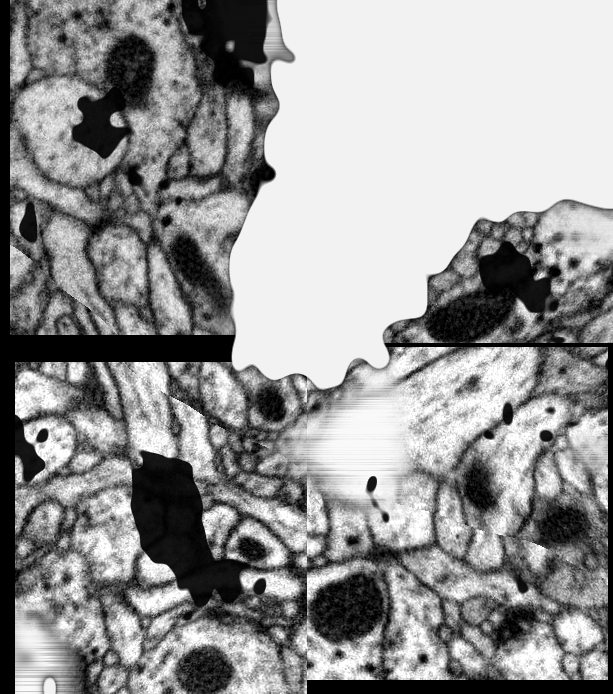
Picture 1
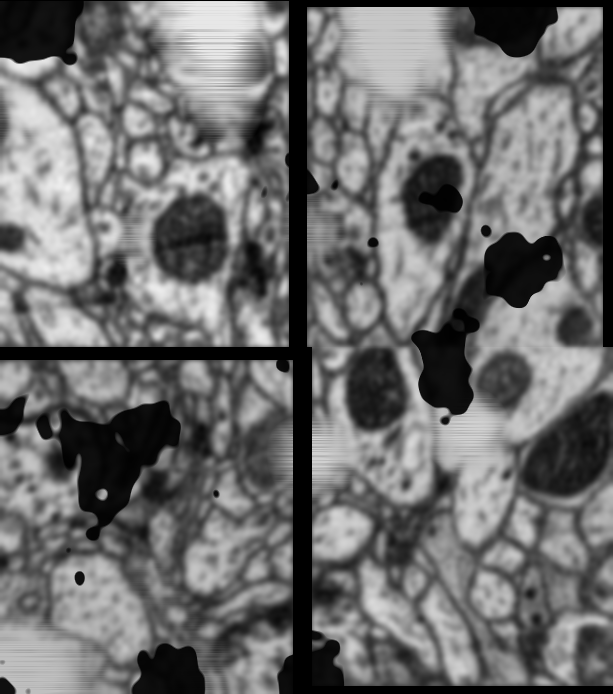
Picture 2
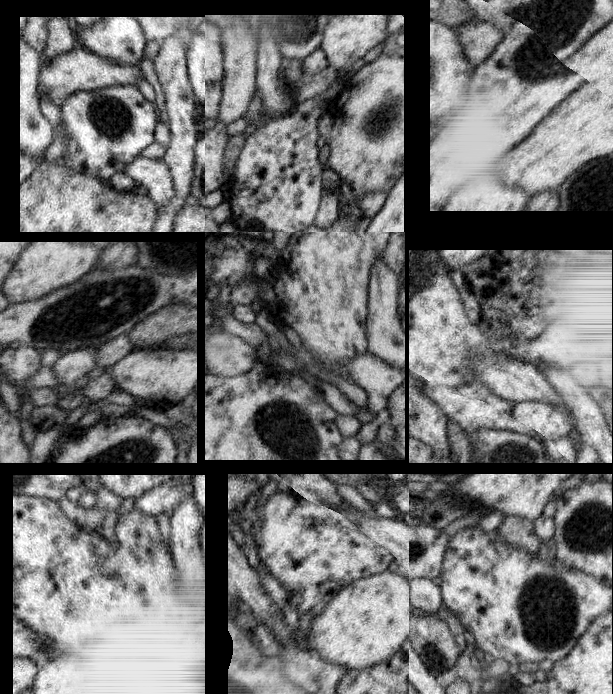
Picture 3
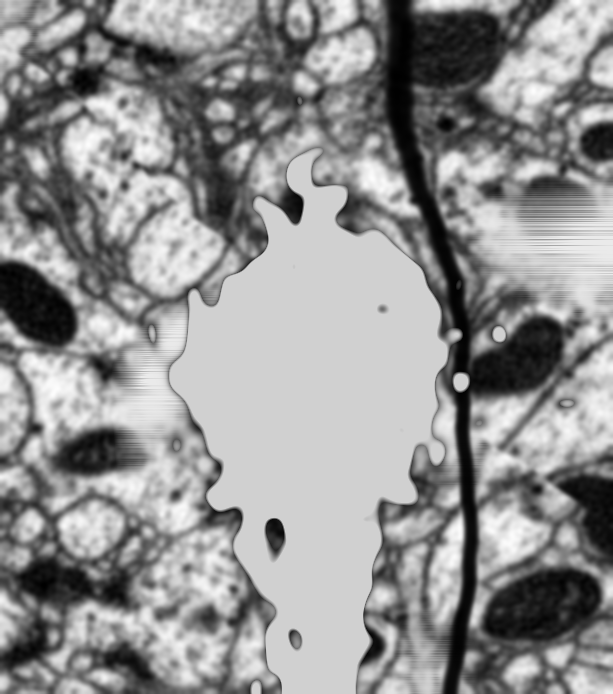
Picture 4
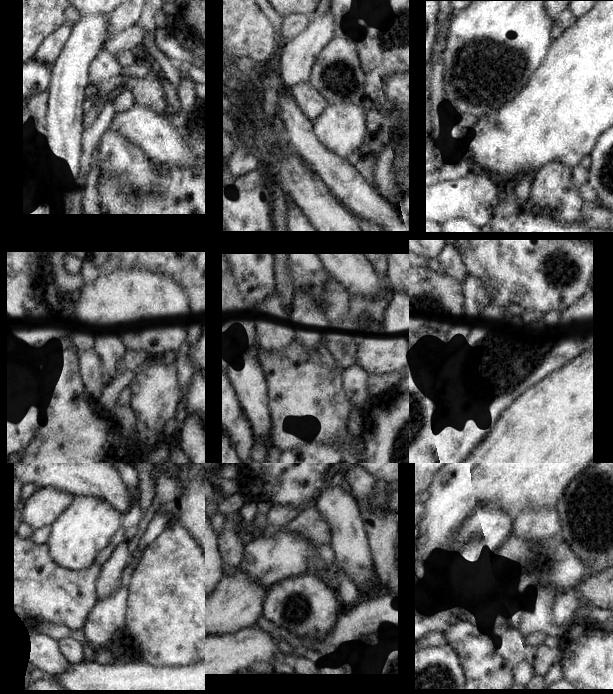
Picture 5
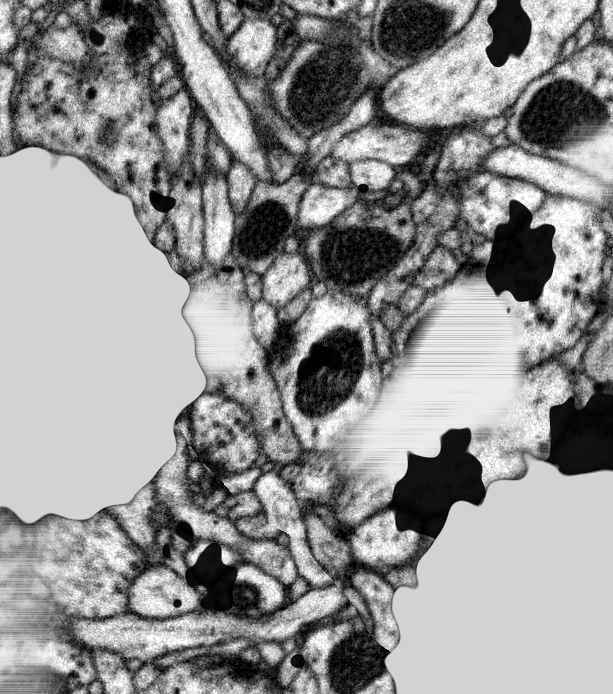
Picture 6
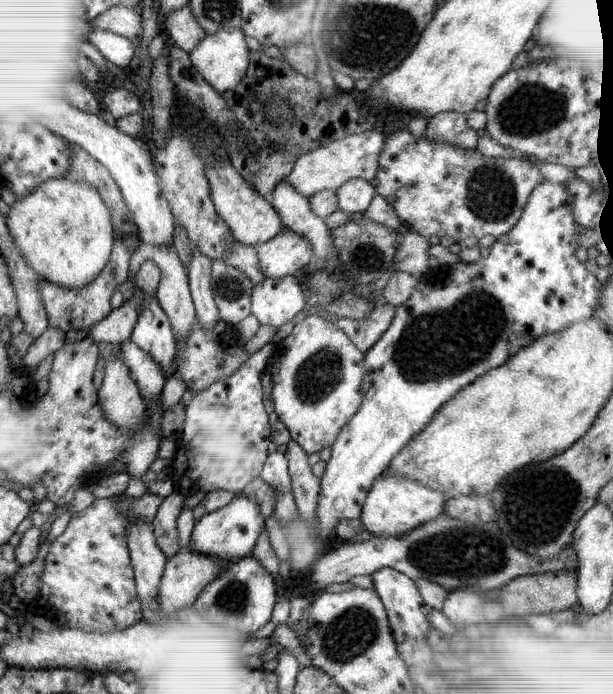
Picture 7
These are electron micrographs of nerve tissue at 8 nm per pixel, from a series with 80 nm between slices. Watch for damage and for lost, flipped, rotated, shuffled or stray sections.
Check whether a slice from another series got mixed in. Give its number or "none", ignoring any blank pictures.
2

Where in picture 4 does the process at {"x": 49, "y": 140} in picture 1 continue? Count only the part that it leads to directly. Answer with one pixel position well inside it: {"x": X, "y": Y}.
{"x": 179, "y": 246}

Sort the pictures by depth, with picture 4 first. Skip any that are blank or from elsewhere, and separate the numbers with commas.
4, 3, 7, 5, 6, 1

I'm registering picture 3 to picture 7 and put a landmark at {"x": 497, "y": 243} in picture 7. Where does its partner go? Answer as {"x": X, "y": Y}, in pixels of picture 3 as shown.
{"x": 551, "y": 668}

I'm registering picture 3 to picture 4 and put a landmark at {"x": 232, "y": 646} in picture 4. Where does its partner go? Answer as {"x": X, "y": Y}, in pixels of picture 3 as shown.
{"x": 364, "y": 330}

